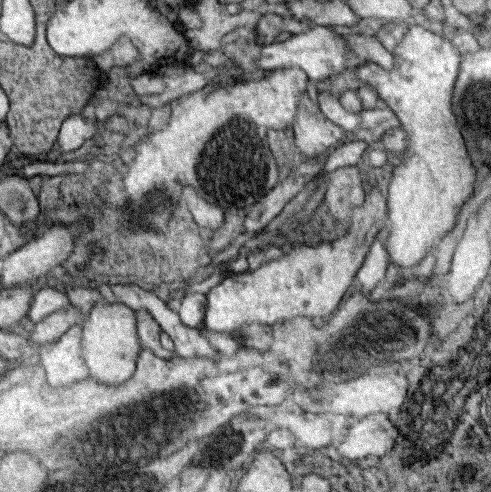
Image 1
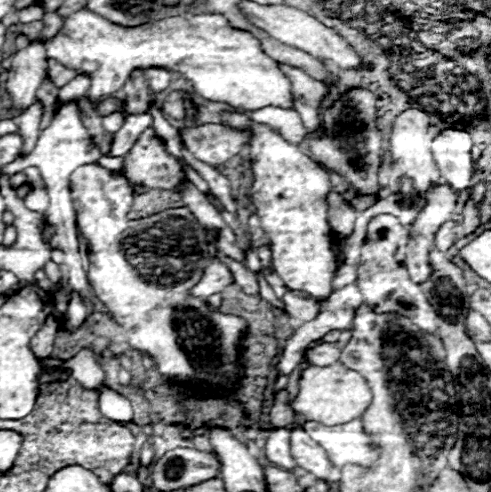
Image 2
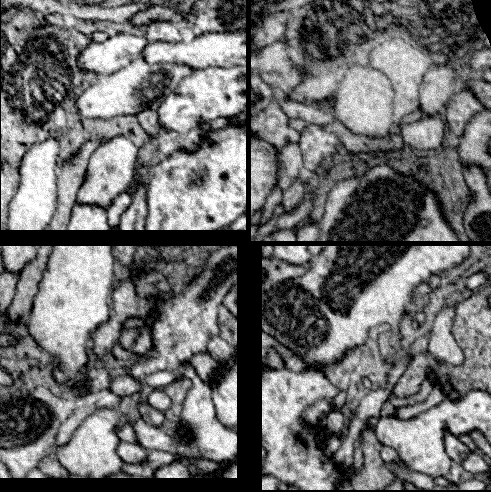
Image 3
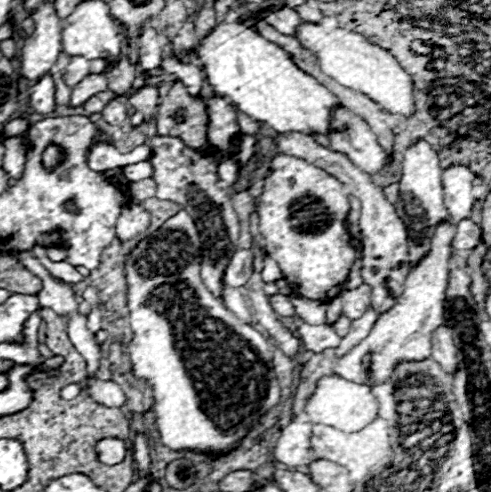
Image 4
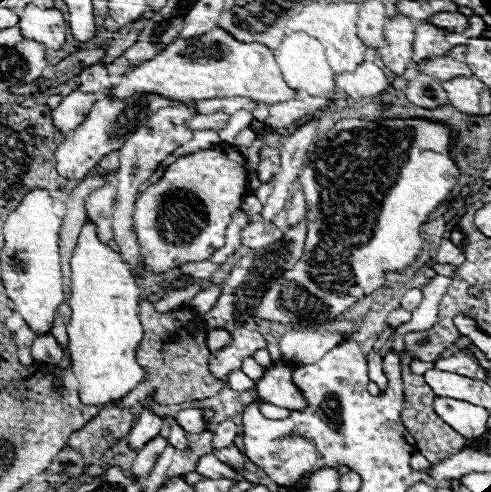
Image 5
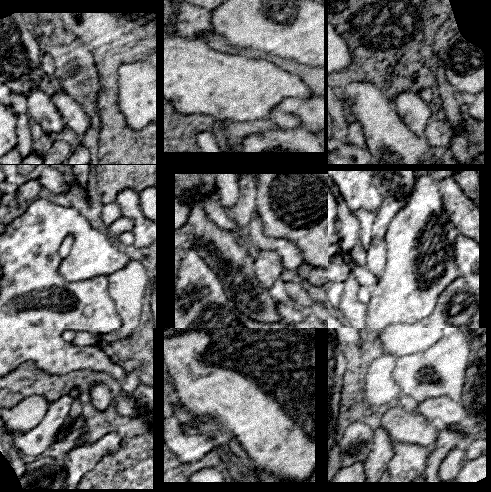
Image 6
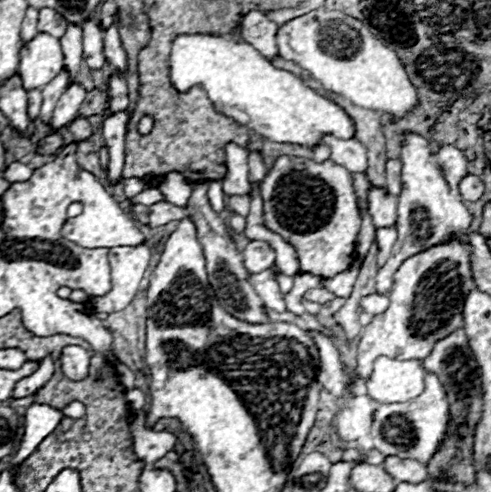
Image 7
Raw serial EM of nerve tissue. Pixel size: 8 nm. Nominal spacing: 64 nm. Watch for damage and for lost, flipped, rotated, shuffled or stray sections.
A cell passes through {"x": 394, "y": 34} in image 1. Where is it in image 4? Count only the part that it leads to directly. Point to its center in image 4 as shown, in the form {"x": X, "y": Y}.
{"x": 79, "y": 69}

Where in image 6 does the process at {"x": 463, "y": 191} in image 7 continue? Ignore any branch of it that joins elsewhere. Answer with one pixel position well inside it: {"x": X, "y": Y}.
{"x": 440, "y": 133}

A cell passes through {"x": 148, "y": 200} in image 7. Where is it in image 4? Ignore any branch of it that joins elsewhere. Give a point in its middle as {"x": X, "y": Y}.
{"x": 141, "y": 170}

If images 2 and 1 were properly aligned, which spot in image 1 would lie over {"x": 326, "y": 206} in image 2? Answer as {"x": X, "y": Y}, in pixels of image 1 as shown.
{"x": 295, "y": 321}

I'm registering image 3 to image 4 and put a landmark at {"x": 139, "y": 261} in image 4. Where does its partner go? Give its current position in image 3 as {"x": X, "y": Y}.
{"x": 311, "y": 339}

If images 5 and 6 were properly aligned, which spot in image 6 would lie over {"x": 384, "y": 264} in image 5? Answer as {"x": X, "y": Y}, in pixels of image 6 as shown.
{"x": 185, "y": 367}

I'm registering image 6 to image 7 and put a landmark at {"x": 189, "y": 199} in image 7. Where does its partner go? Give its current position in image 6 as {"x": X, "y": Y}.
{"x": 190, "y": 223}

